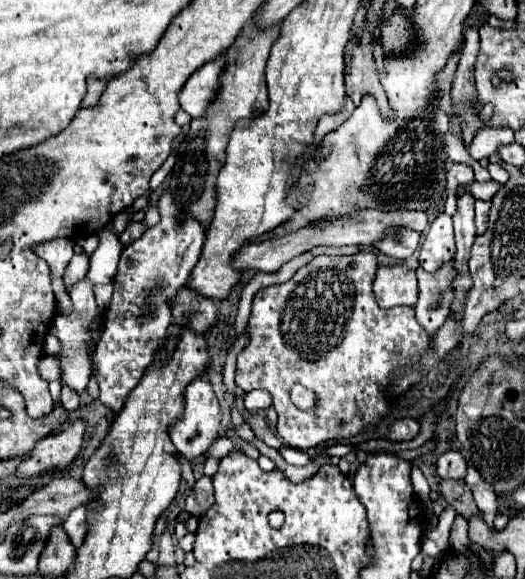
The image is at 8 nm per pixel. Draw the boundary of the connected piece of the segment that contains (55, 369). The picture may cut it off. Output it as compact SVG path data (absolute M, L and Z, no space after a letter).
M46 355L38 362L38 374L52 382L60 379L60 360L56 355Z

